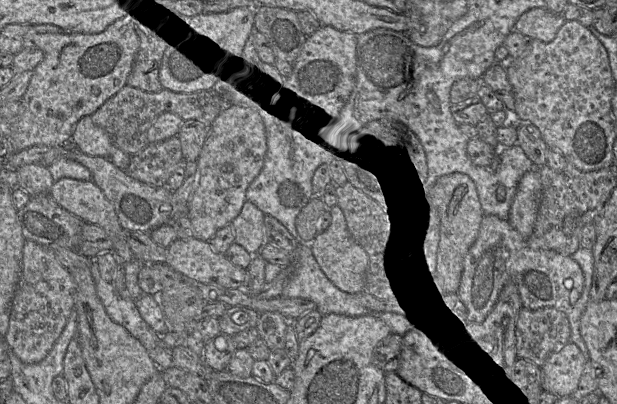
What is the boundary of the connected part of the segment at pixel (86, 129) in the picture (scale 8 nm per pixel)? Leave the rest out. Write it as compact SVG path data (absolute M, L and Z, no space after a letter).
M90 115L84 116L77 122L71 139L74 148L91 156L109 158L117 148L110 135L95 125Z

